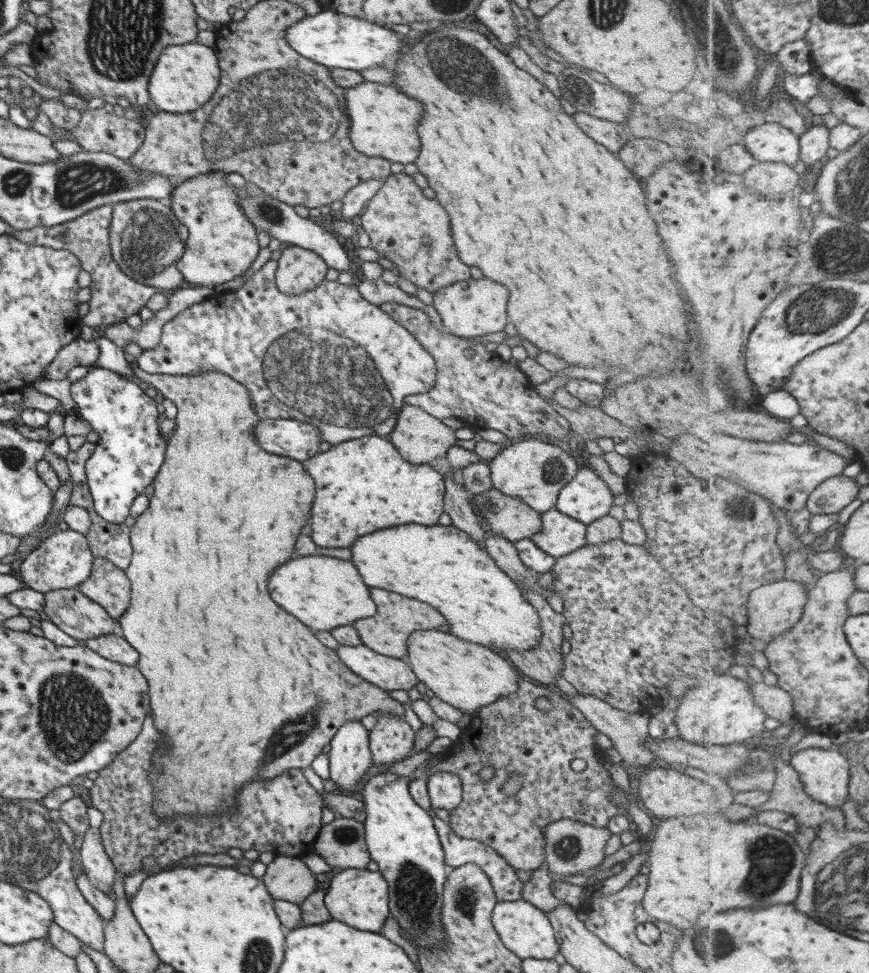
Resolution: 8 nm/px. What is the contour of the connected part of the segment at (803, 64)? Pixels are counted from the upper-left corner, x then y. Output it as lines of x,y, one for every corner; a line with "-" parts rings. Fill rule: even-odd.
805,39
785,44
779,52
775,53
775,57
781,63
781,72
795,74
795,76
809,74
816,68
811,46

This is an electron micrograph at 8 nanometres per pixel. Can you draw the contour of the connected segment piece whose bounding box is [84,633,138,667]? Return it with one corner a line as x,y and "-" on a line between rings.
112,633
105,636
87,639
85,647
106,660
129,667
135,667
138,653
123,638
117,638

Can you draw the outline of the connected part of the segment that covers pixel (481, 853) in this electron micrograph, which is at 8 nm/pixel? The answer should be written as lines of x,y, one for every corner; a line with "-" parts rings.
433,815
432,822
441,844
444,864
448,869
458,868
467,863
476,865
481,872
484,872
485,876
487,876
494,895
496,896
496,902
521,899
522,882
520,882
519,878
515,875
515,869
508,863
505,863
505,860
501,858
500,854
497,854
490,846
487,846
487,844
483,844
477,840
461,838
452,831
447,821
443,821

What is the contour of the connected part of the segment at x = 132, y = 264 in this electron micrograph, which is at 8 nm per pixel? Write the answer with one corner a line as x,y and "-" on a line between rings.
137,199
114,204
109,223
110,256
131,280
170,292
181,284
177,259
184,250
187,231
171,207
157,199

